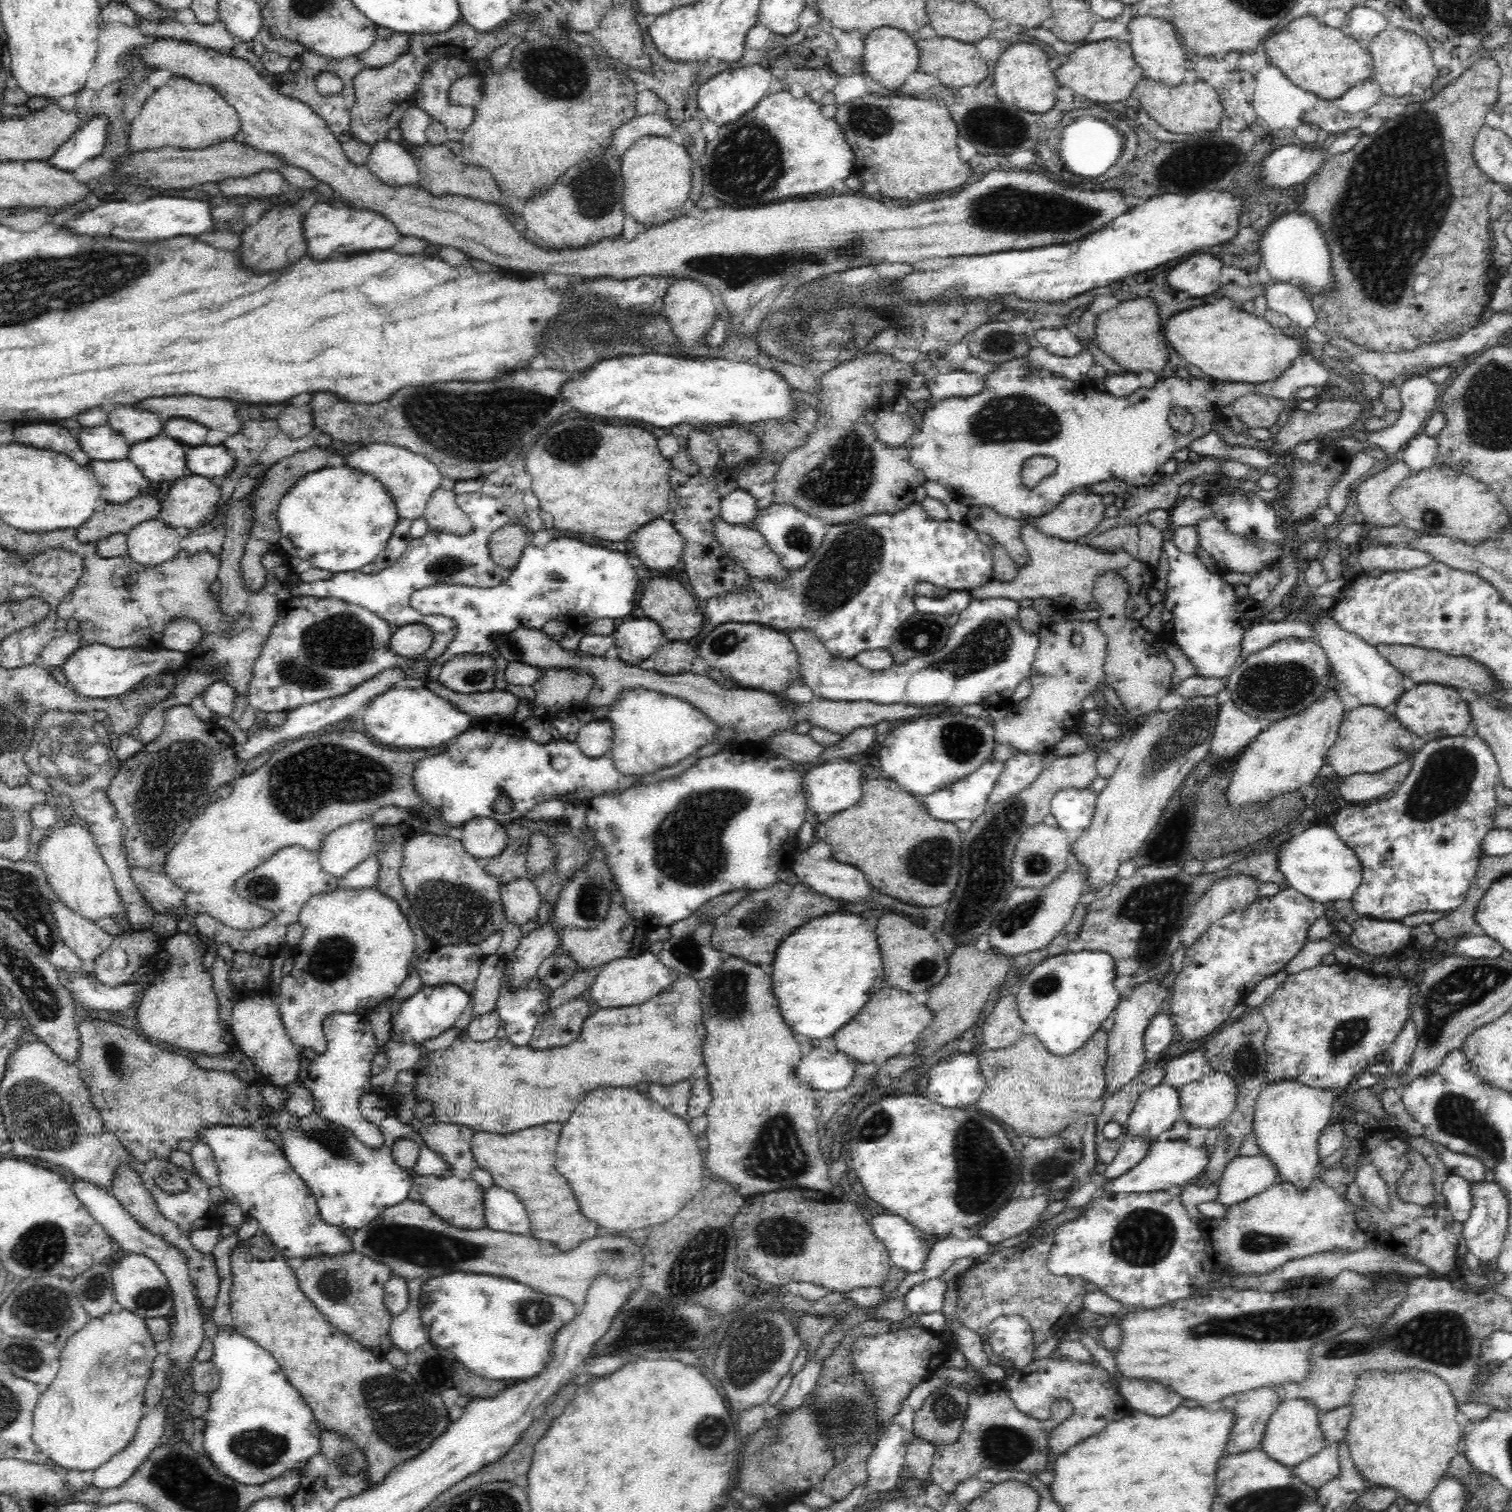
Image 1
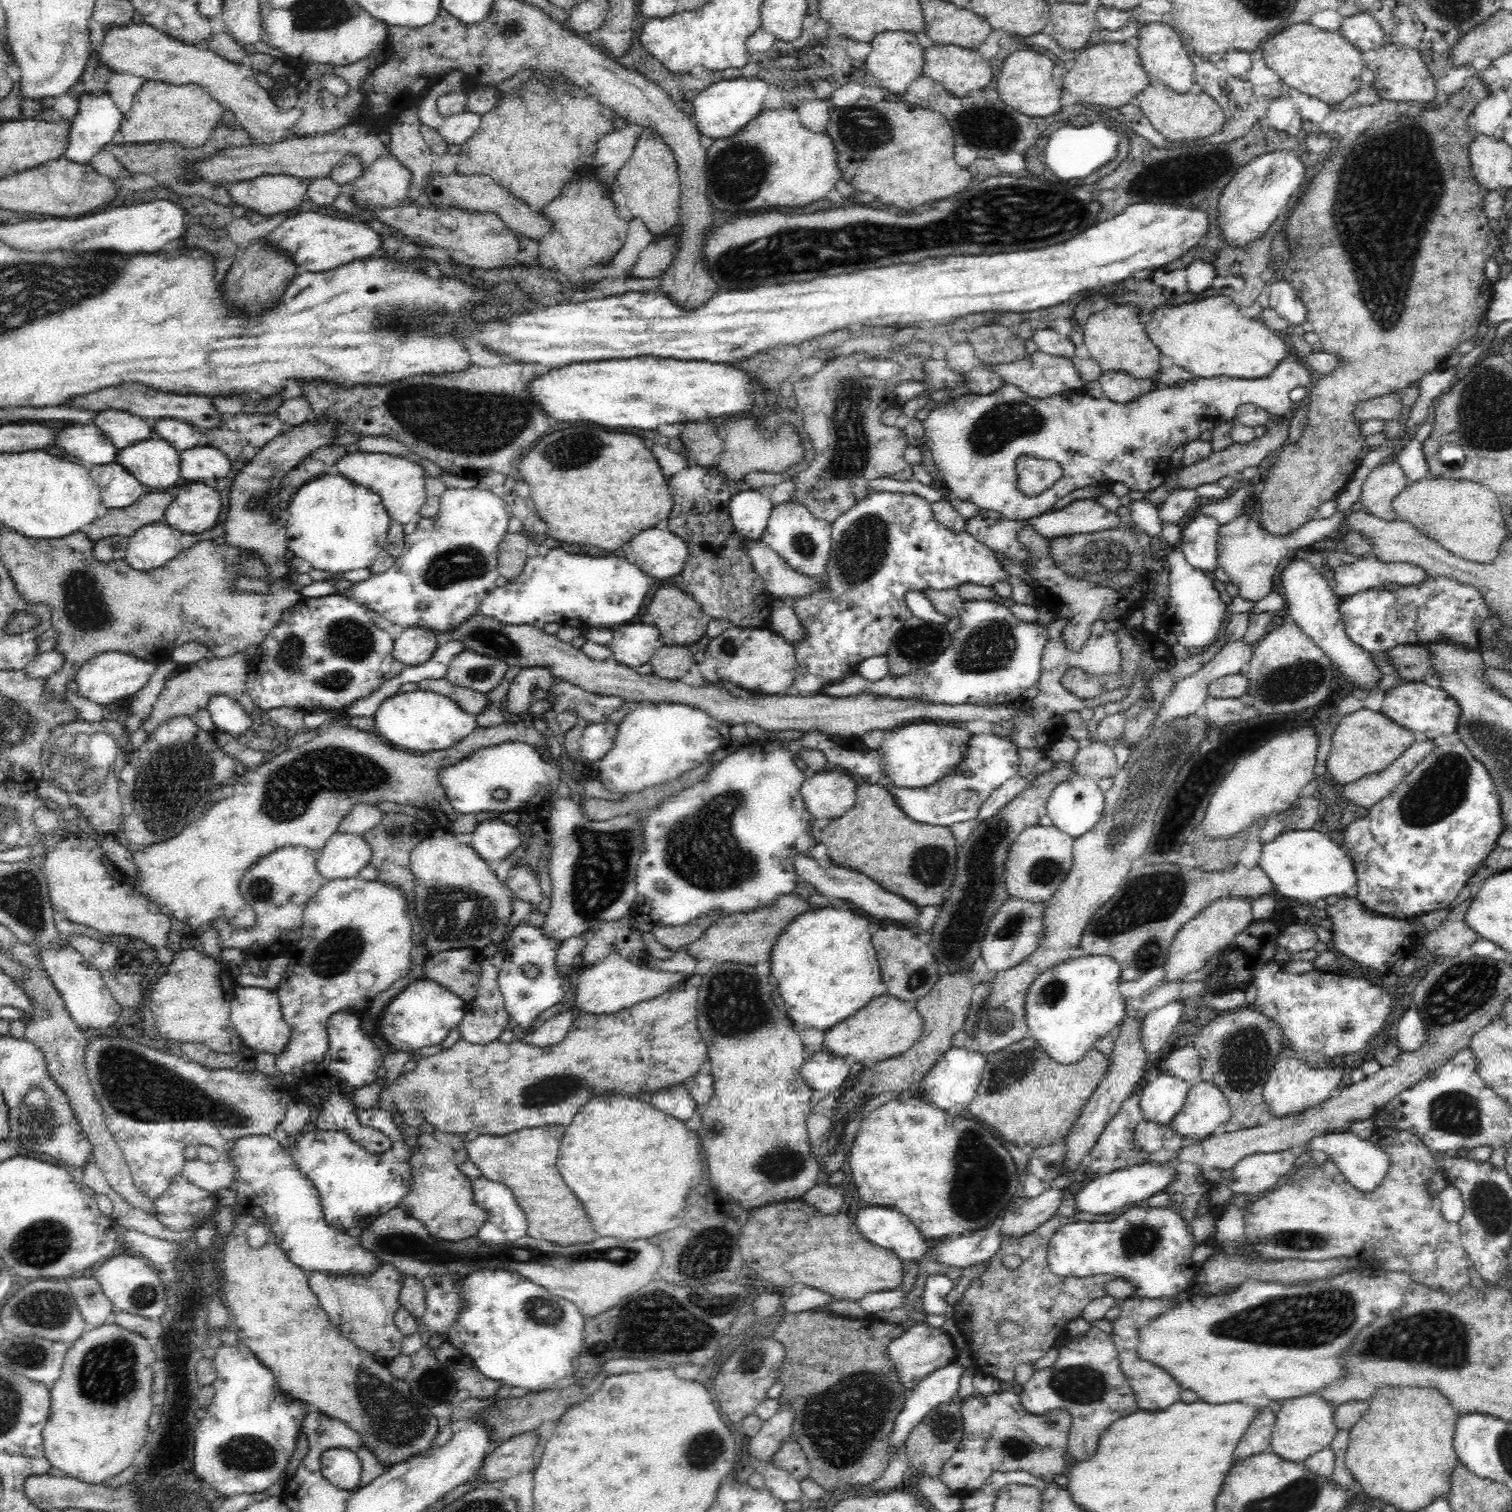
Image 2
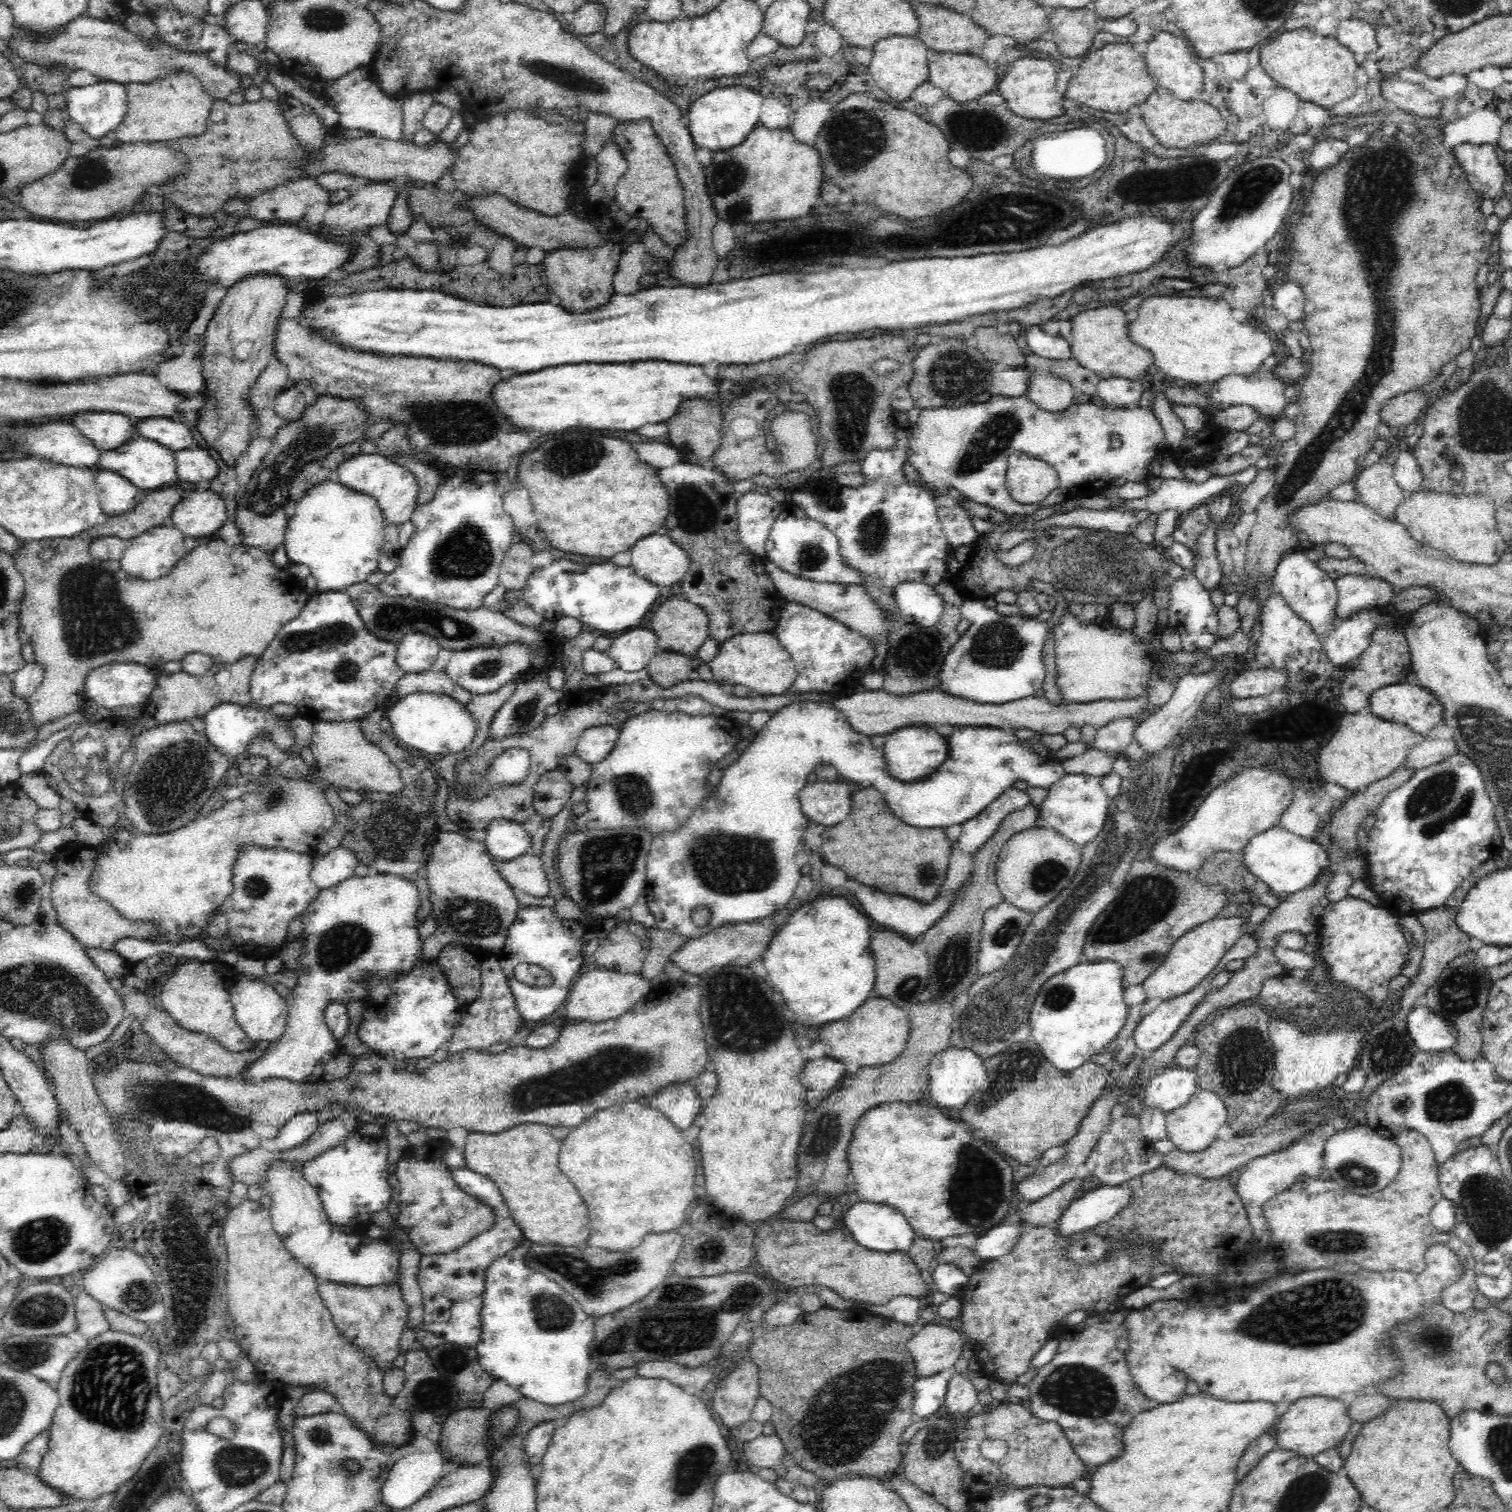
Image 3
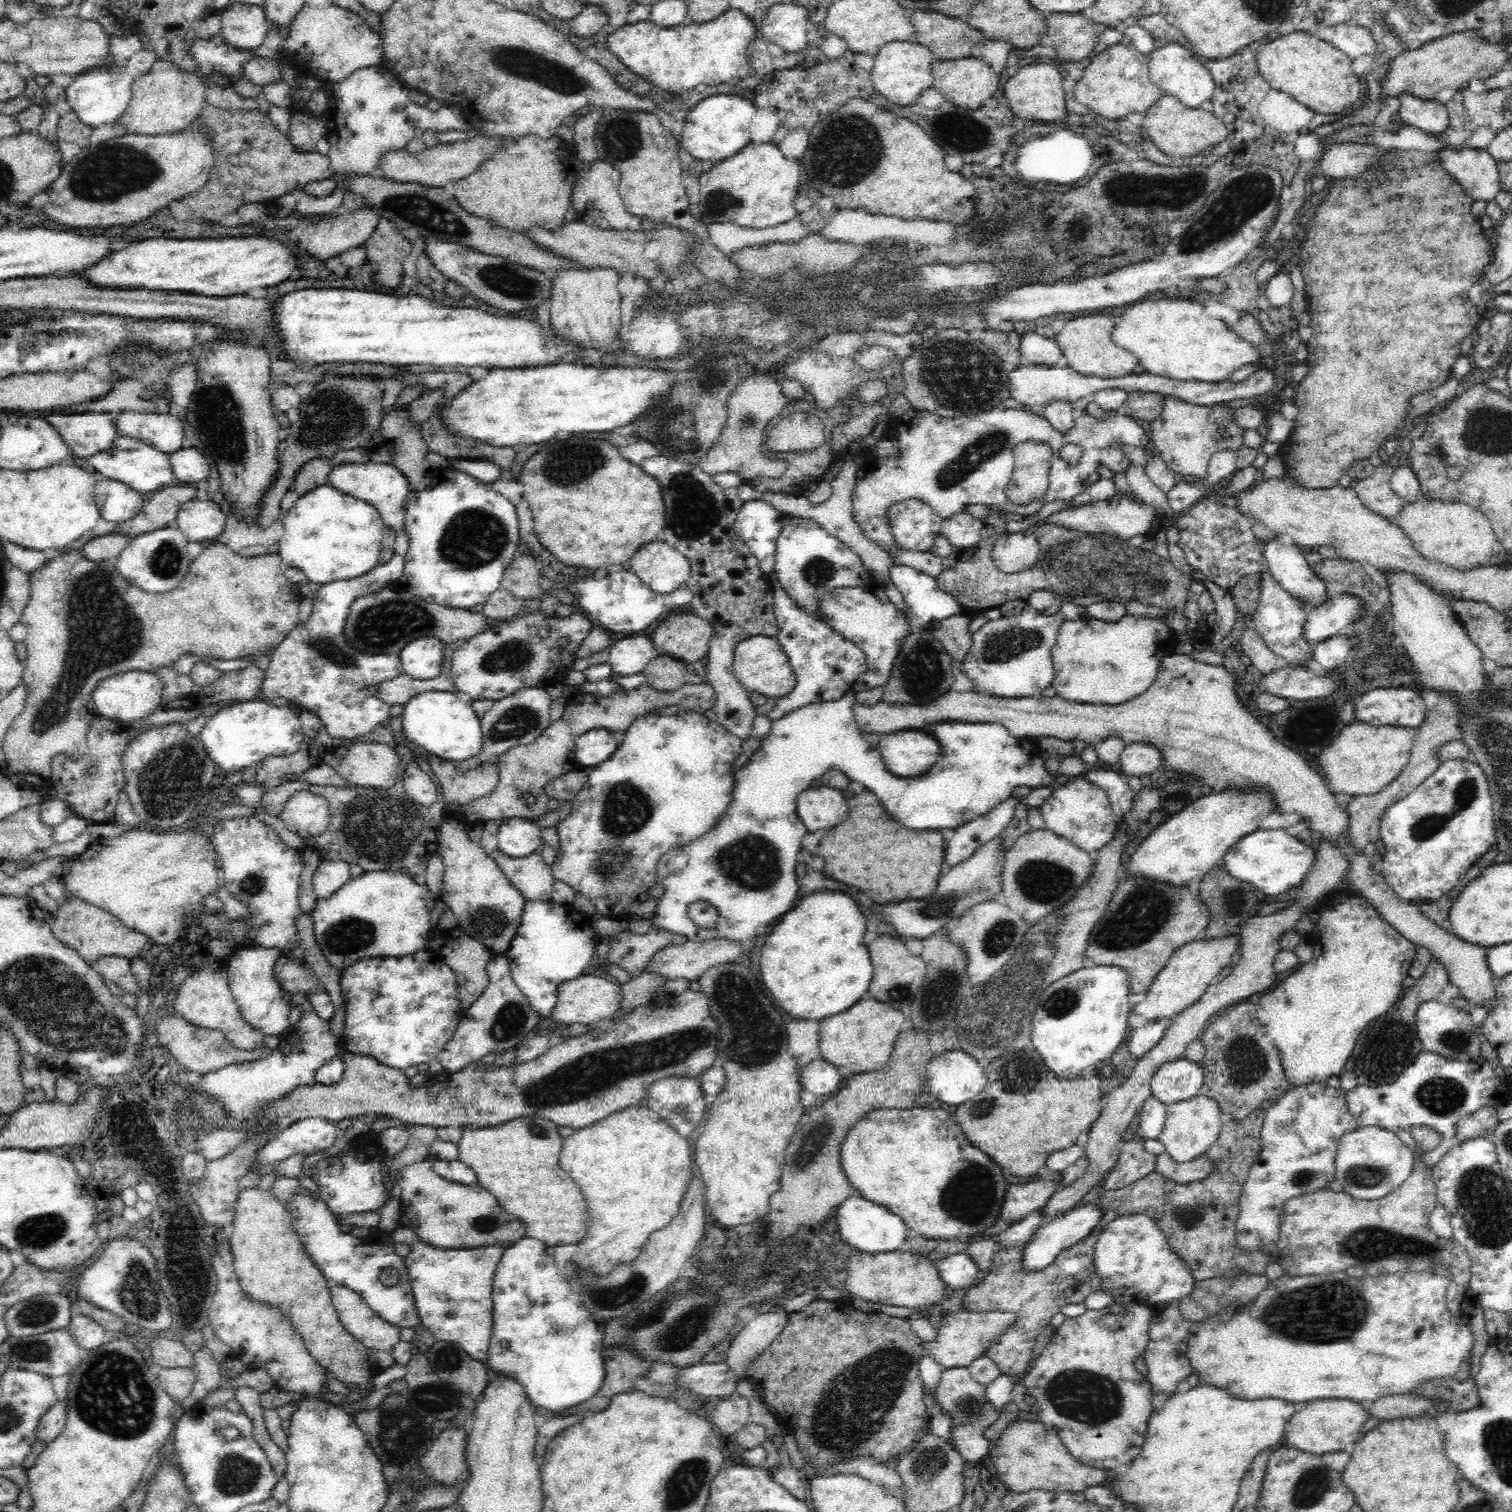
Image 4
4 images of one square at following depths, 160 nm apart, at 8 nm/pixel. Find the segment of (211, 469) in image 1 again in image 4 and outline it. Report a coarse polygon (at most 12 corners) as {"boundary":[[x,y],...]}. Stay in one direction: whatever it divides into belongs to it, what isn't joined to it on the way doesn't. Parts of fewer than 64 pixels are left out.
{"boundary":[[180,448],[169,455],[174,476],[194,484],[207,480],[203,452]]}

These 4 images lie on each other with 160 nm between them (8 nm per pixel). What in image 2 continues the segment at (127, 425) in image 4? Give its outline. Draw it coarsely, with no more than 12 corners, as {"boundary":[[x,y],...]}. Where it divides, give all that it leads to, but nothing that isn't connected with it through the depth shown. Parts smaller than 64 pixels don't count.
{"boundary":[[155,420],[155,438],[178,452],[198,446],[201,432],[179,420]]}

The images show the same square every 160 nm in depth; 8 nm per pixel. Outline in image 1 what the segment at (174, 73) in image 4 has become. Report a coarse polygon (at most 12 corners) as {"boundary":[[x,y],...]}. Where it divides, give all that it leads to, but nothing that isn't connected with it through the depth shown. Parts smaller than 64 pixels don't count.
{"boundary":[[171,77],[142,102],[132,153],[230,141],[236,109],[213,87]]}

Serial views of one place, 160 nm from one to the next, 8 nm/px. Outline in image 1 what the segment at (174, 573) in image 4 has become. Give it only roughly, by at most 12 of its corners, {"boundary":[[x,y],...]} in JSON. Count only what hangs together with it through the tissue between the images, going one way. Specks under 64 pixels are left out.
{"boundary":[[159,518],[127,534],[127,554],[158,566],[181,551],[175,528]]}

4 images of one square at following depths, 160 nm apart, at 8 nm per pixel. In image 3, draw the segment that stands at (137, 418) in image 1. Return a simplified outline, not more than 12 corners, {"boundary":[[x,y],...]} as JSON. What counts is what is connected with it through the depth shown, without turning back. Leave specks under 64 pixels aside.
{"boundary":[[88,412],[77,427],[99,451],[114,450],[136,433],[123,414]]}

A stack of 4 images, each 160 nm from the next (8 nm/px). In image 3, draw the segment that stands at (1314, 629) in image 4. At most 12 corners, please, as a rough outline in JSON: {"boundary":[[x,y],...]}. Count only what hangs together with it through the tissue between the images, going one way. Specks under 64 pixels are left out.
{"boundary":[[1347,574],[1336,580],[1336,620],[1392,600],[1386,581]]}

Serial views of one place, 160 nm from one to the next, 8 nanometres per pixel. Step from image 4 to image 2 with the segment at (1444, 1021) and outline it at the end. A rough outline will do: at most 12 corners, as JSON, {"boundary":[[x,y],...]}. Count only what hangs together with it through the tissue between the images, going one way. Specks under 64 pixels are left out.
{"boundary":[[1410,1006],[1398,1017],[1397,1043],[1413,1053],[1427,1041],[1419,1010]]}

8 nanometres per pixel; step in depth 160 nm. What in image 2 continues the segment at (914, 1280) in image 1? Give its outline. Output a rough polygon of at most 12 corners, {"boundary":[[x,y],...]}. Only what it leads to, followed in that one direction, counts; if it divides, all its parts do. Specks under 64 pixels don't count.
{"boundary":[[998,1225],[943,1239],[931,1253],[942,1264],[966,1268],[1000,1250]]}

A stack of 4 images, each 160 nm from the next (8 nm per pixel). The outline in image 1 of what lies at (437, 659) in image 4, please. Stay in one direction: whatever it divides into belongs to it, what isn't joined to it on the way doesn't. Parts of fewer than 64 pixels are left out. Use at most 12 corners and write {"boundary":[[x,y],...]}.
{"boundary":[[416,623],[394,628],[389,647],[401,658],[421,657],[431,630]]}

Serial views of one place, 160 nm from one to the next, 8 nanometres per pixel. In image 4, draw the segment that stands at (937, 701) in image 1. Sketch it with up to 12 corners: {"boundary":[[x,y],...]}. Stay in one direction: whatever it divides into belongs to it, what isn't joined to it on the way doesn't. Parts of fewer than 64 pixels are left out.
{"boundary":[[1028,606],[972,634],[960,670],[995,697],[1052,687],[1066,617]]}

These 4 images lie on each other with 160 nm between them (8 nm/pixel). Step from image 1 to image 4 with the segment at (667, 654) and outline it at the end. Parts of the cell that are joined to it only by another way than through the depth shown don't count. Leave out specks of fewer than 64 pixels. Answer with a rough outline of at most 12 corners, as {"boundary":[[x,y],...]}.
{"boundary":[[668,655],[643,670],[647,686],[674,691],[684,685],[686,664]]}

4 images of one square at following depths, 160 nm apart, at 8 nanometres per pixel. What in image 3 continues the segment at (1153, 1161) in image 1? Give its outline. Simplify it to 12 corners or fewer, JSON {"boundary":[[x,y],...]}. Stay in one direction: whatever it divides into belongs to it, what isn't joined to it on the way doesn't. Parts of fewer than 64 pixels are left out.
{"boundary":[[1102,1184],[1067,1207],[1061,1237],[1092,1231],[1133,1199],[1133,1188]]}

